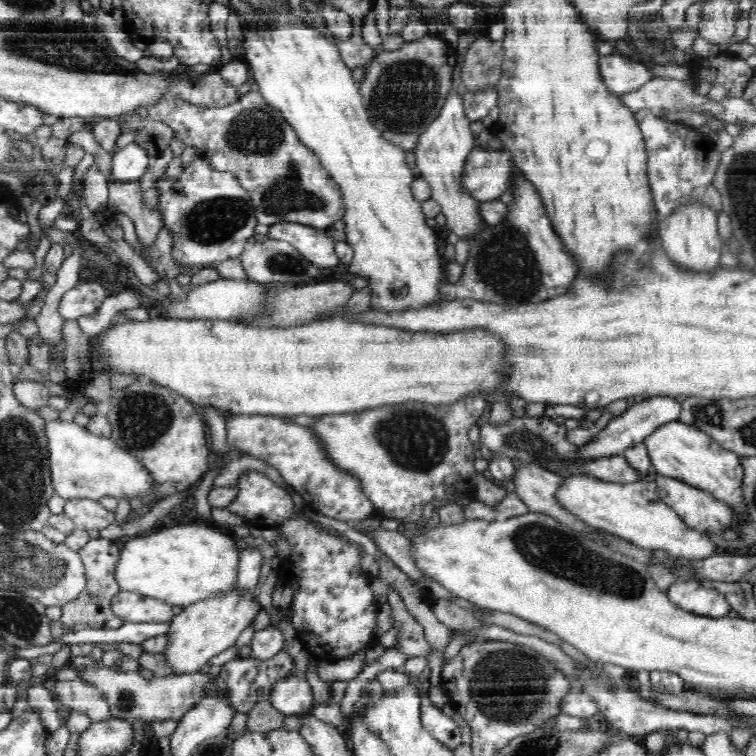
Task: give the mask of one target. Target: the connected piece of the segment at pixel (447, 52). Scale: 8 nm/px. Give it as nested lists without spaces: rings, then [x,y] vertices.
[[[429,34],[420,40],[406,41],[399,50],[378,53],[359,86],[364,109],[372,124],[381,132],[423,133],[441,114],[449,98],[457,55],[454,45]]]

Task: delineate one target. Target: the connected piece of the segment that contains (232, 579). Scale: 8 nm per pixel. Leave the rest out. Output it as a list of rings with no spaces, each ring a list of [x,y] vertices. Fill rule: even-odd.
[[[200,524],[128,538],[116,564],[116,581],[121,591],[135,591],[183,608],[216,597],[237,584],[241,550],[233,539],[229,531]]]

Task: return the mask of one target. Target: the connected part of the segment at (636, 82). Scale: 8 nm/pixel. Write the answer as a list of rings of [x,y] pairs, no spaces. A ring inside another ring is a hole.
[[[615,52],[599,58],[601,79],[611,93],[628,94],[654,79],[651,70],[643,63]]]

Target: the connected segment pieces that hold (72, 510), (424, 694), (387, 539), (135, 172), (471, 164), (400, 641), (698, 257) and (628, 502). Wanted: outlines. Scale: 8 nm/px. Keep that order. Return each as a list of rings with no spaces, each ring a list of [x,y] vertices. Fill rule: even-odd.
[[[89,498],[68,500],[64,515],[70,517],[78,529],[103,530],[115,521],[115,512],[108,511],[101,503]]]
[[[420,683],[420,718],[423,727],[451,751],[462,744],[462,734],[456,722],[442,708],[434,707],[428,698],[428,686]]]
[[[380,526],[374,530],[360,531],[365,535],[372,534],[376,545],[380,548],[383,554],[388,556],[402,572],[409,577],[410,580],[419,580],[425,578],[425,572],[420,571],[413,563],[412,556],[409,556],[409,549],[412,549],[412,544],[409,544],[408,538],[398,531],[387,531]]]
[[[128,144],[117,150],[112,157],[112,177],[115,182],[132,182],[140,180],[147,172],[148,153],[136,144]]]
[[[478,146],[465,160],[461,187],[479,202],[499,200],[513,186],[512,164],[507,151],[489,151]]]
[[[389,588],[387,602],[393,610],[393,624],[399,628],[394,648],[409,658],[430,656],[432,647],[425,639],[423,626],[409,613],[410,610],[394,588]]]
[[[690,202],[684,203],[659,222],[658,233],[662,239],[662,247],[668,258],[676,267],[686,271],[709,273],[720,270],[720,254],[722,254],[722,241],[718,235],[717,212],[708,205]]]
[[[590,473],[566,478],[556,490],[556,502],[586,525],[616,535],[644,550],[663,550],[671,559],[684,558],[698,561],[717,555],[716,546],[694,528],[688,528],[664,501],[660,500],[658,485],[651,477],[636,482],[620,484],[600,480]]]

